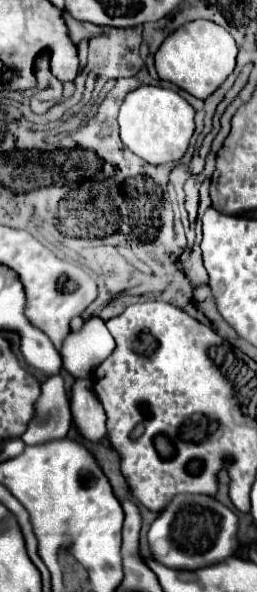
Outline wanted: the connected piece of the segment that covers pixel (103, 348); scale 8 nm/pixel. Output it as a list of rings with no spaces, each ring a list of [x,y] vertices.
[[[99,317],[89,319],[77,333],[69,333],[59,349],[63,367],[73,377],[91,377],[93,369],[109,357],[115,341]]]

